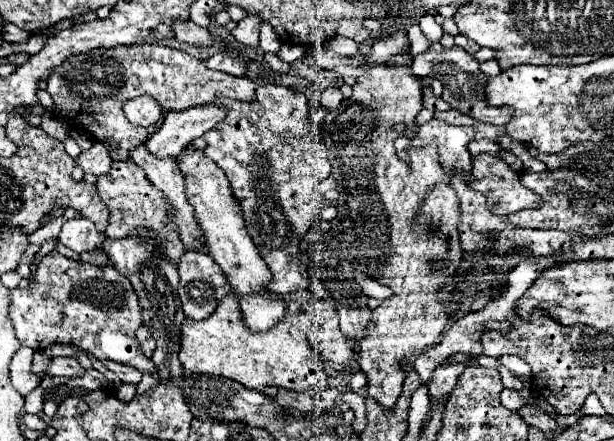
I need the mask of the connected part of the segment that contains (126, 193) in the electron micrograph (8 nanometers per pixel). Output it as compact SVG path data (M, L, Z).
M114 161L112 169L106 175L98 177L96 189L98 189L100 199L104 201L104 205L110 211L108 227L106 227L108 239L120 239L120 237L130 235L138 227L150 227L150 229L158 231L158 241L164 243L164 255L168 259L172 259L174 263L178 263L178 259L182 257L186 247L180 243L178 229L170 219L170 207L164 201L164 195L152 187L152 183L146 179L144 171L136 163Z

